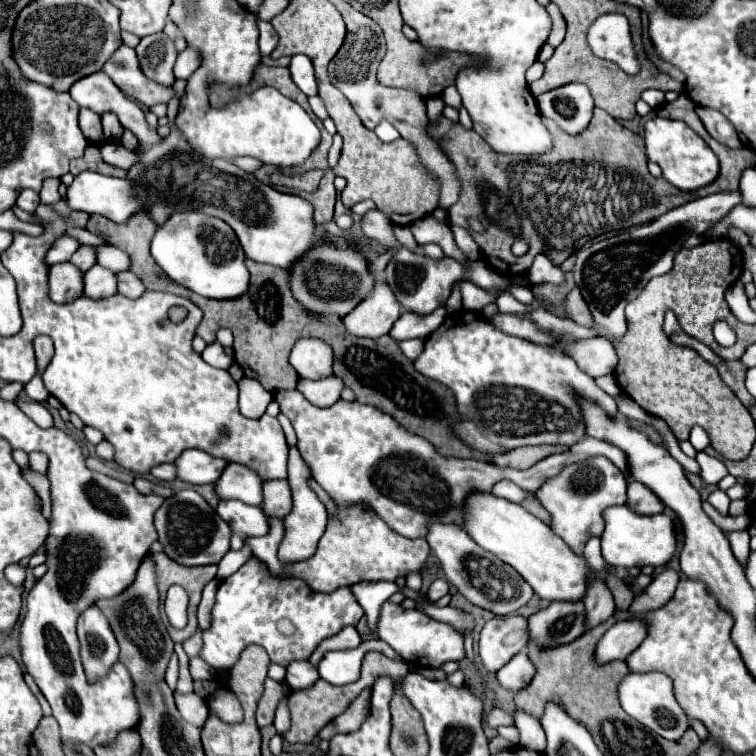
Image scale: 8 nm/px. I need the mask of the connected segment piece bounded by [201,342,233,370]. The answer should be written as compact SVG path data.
M215 342L215 344L211 344L211 346L207 346L205 350L203 350L203 360L207 362L207 364L211 364L211 366L219 366L219 368L229 368L229 364L233 362L231 360L231 356L227 356L225 352L223 352L223 346L219 344L219 342Z

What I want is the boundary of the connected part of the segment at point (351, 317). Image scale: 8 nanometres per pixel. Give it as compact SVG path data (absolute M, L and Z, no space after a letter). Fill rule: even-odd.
M377 280L371 296L363 300L353 312L343 318L345 330L361 338L385 336L393 322L401 316L401 306L397 304L391 288L385 280Z

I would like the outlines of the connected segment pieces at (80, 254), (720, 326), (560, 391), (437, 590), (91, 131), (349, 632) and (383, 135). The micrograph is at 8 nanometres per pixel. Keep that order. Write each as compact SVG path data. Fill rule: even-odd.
M79 246L79 250L73 254L71 262L81 270L87 272L95 264L95 248L93 246Z
M725 321L716 322L713 326L715 340L724 347L732 346L736 342L736 335Z
M475 312L447 314L445 322L425 338L425 350L415 360L417 372L449 386L455 394L459 422L453 426L461 442L483 454L505 454L521 446L571 446L585 434L577 396L587 396L609 414L617 414L615 400L597 388L575 360L547 346L509 336L493 328Z
M439 578L439 580L435 580L435 582L429 586L429 590L427 590L425 596L427 596L429 602L437 602L437 600L439 600L441 596L445 596L447 592L449 592L449 584Z
M79 108L79 128L85 132L85 138L89 142L103 142L103 132L101 132L101 116L91 112L89 108Z
M347 626L347 628L343 628L339 634L323 640L323 642L315 648L315 652L309 656L309 662L311 662L313 666L317 666L319 660L323 658L323 654L325 654L327 650L349 650L349 648L357 648L359 644L361 644L361 638L359 638L357 630L355 630L353 626Z
M381 122L377 128L375 128L375 134L383 140L383 142L393 142L399 138L399 132L389 124L389 122Z

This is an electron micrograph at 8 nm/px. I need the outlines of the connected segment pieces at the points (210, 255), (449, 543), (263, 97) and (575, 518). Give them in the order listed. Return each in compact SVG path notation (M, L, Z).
M197 212L173 214L163 226L157 228L151 242L151 256L173 282L203 298L241 298L241 294L245 294L249 288L245 252L241 250L235 232L219 218Z
M441 522L431 524L427 542L429 542L433 554L439 558L439 564L441 564L445 576L449 578L449 582L471 604L485 608L497 616L507 616L507 614L517 612L521 606L525 606L531 600L533 588L511 566L507 566L491 552L477 546L471 540L471 536L457 524L441 524Z
M259 88L243 100L229 102L223 110L209 108L207 112L181 112L175 120L187 140L207 158L251 156L263 164L277 168L299 166L319 146L321 132L309 114L293 100L279 94L275 88Z
M593 456L587 458L581 464L569 464L557 478L549 478L539 490L535 490L535 498L541 502L541 506L549 512L551 516L551 530L561 536L575 554L581 554L587 540L593 536L599 536L603 532L603 518L601 512L609 506L619 506L625 504L625 476L623 472L613 466L603 456Z

